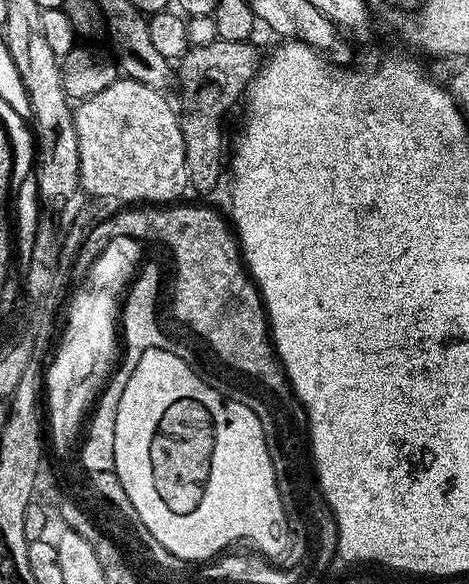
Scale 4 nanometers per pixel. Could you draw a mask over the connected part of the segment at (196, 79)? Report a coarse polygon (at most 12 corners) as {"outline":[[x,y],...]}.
{"outline":[[252,41],[178,60],[191,190],[226,171],[220,118],[260,70]]}

